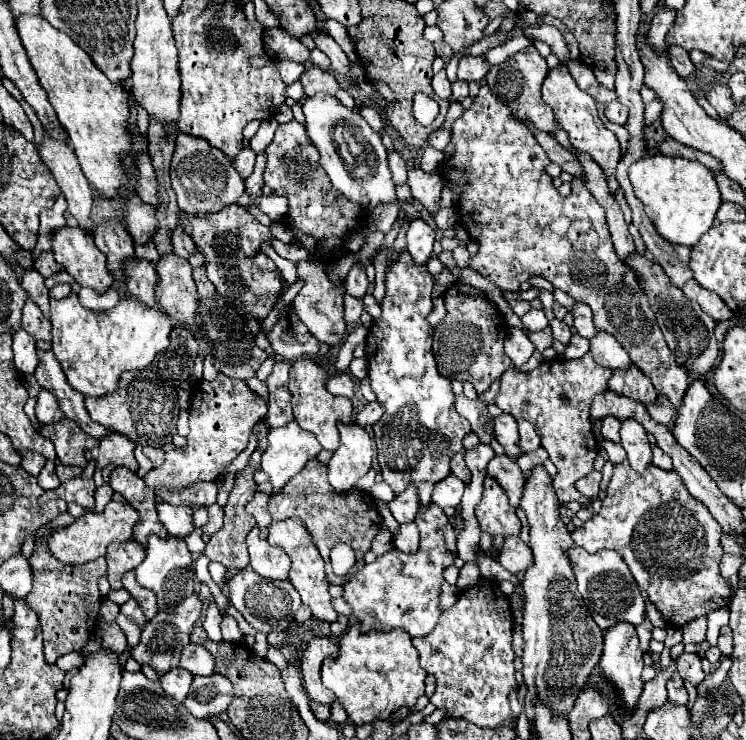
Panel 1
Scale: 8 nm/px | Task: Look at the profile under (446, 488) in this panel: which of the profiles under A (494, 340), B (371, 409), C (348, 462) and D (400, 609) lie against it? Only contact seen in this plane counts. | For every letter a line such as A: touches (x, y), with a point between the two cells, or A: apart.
A: apart
B: apart
C: apart
D: touches (437, 505)

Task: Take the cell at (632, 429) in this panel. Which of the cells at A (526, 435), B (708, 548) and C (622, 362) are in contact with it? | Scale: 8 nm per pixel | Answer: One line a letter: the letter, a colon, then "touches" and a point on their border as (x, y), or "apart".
A: apart
B: touches (634, 469)
C: apart

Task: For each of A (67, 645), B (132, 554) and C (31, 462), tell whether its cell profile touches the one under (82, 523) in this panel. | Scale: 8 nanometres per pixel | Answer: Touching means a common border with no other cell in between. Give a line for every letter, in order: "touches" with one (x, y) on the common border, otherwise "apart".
A: touches (66, 563)
B: touches (115, 542)
C: apart

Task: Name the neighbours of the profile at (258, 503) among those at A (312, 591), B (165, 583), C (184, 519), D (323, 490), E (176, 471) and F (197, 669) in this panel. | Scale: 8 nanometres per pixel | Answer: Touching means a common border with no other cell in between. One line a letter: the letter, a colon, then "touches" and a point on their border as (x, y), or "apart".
A: touches (267, 529)
B: apart
C: apart
D: touches (268, 510)
E: apart
F: apart

